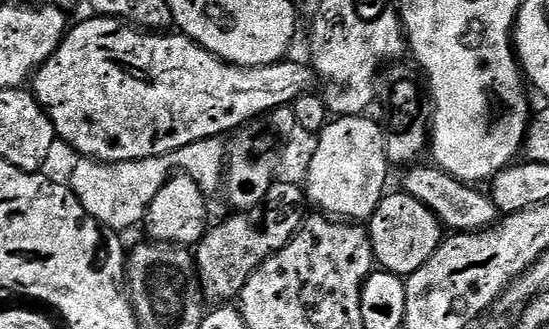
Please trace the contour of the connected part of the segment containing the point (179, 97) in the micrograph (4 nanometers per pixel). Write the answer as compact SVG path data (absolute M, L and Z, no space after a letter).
M92 17L66 33L61 47L31 79L31 93L49 113L58 139L78 150L81 158L100 163L158 158L199 140L232 135L264 114L292 107L319 86L317 71L306 63L282 60L256 68L232 66L180 32L146 32L123 24L120 18Z

